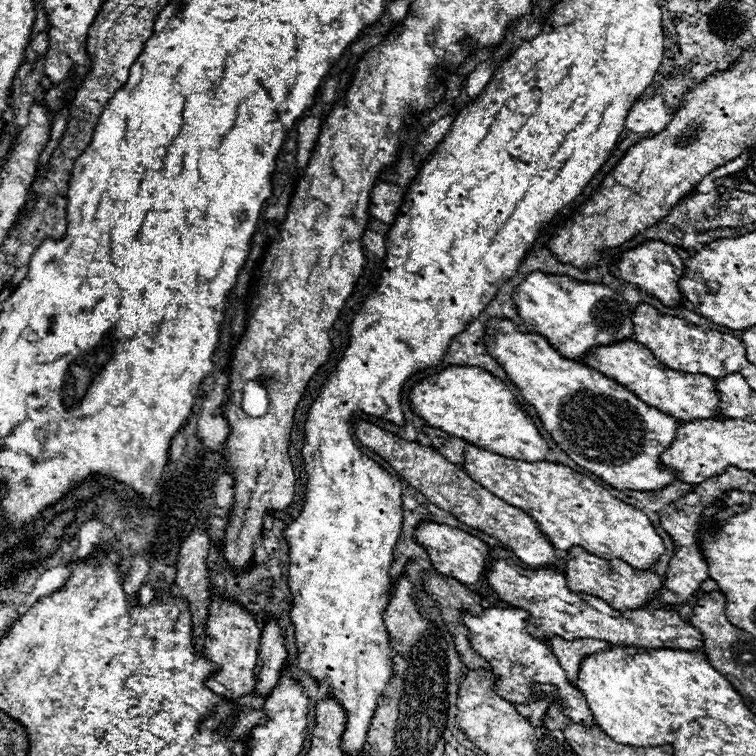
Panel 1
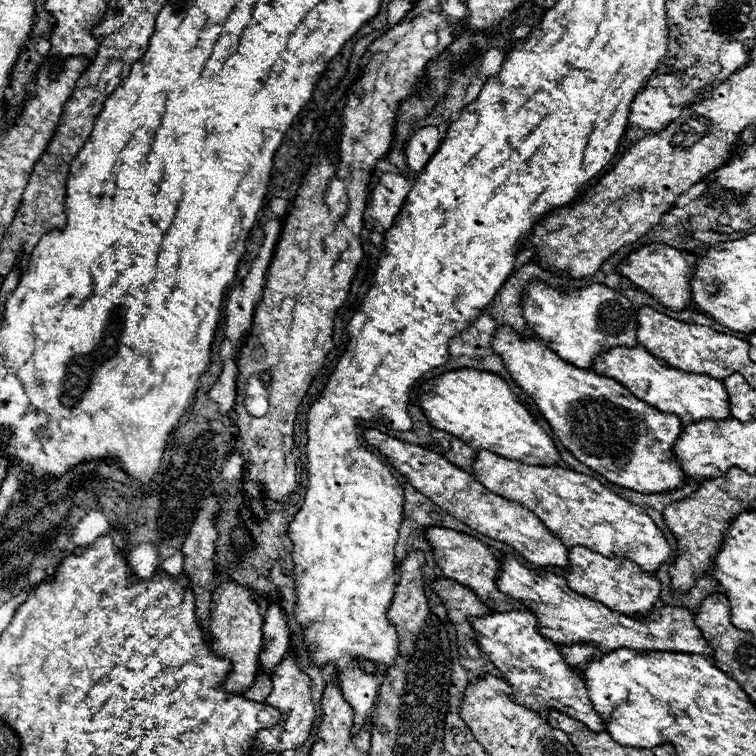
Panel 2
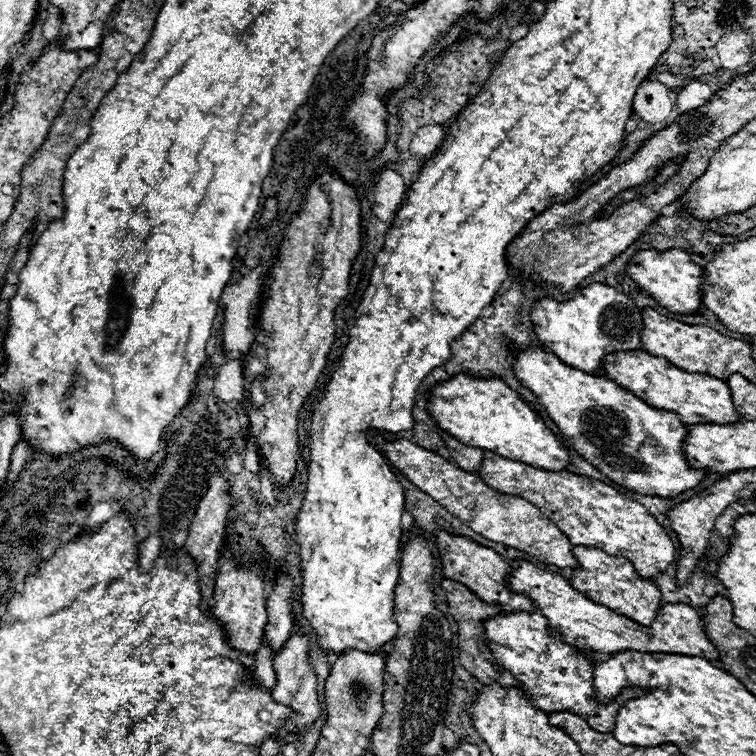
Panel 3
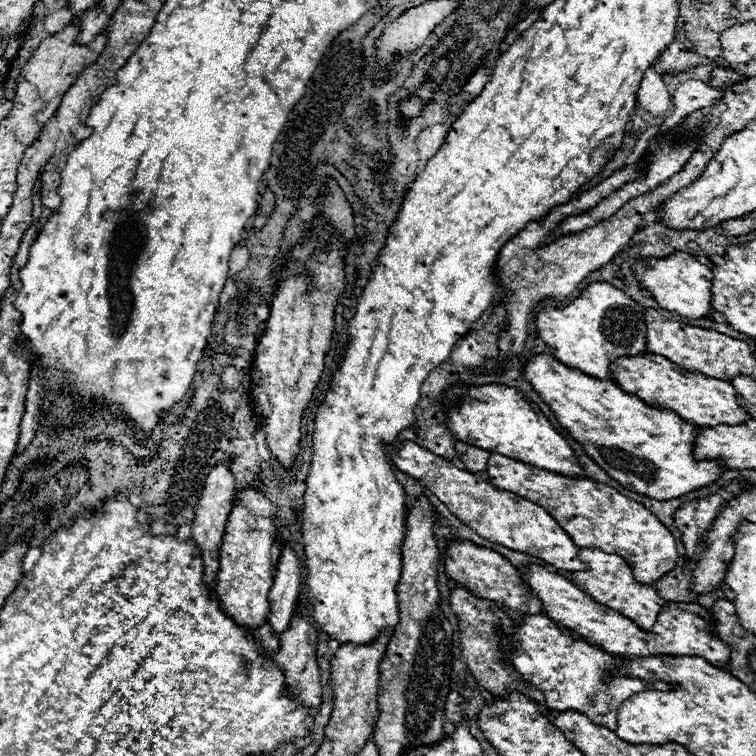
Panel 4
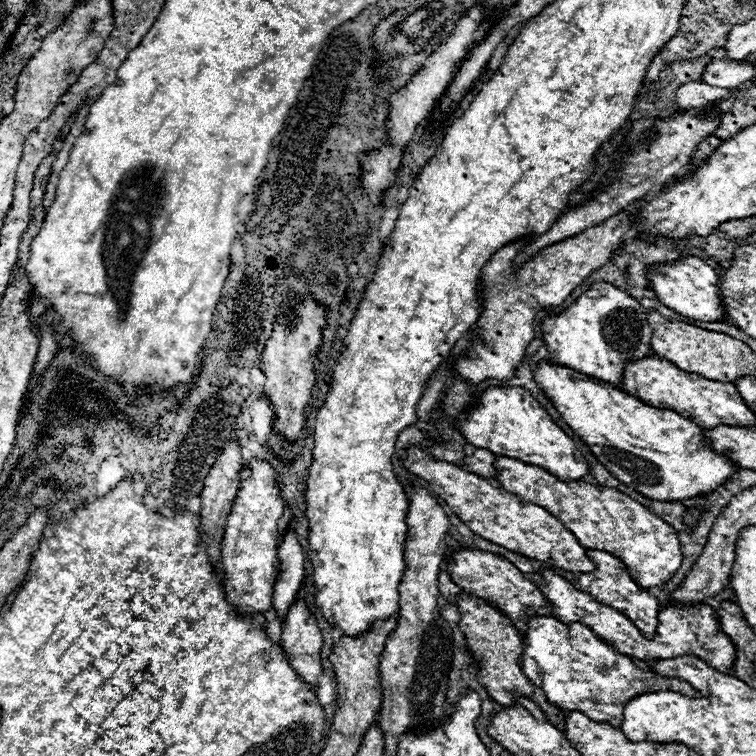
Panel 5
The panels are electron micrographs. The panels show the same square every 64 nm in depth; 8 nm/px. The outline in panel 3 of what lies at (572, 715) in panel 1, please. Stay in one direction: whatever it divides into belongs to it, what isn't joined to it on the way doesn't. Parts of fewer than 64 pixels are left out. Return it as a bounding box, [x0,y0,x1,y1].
[482,612,640,732]

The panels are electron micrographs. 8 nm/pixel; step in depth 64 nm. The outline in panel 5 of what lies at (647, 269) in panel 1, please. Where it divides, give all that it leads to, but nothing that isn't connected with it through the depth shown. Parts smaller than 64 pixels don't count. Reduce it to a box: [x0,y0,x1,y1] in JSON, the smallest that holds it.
[648,256,724,322]

